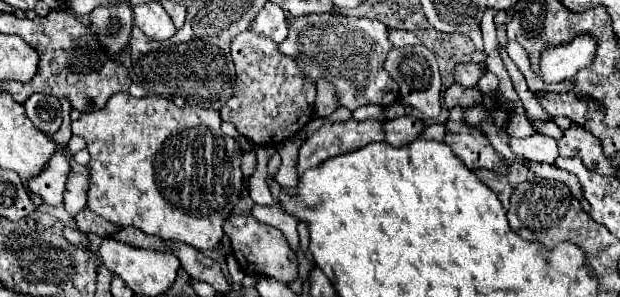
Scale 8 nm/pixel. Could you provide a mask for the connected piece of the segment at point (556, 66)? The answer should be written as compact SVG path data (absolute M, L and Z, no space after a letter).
M577 34L567 44L545 46L539 58L539 76L547 84L571 80L579 70L593 64L599 48L599 40L591 34Z

